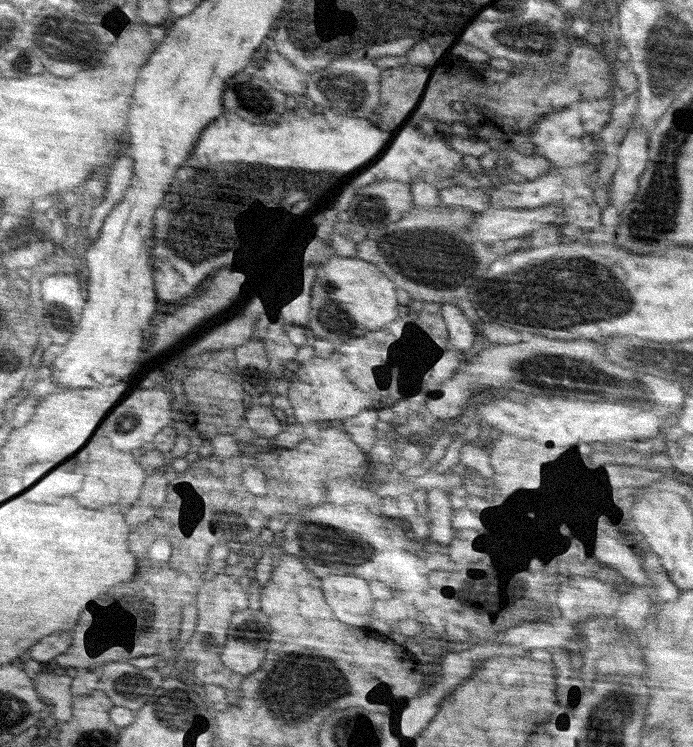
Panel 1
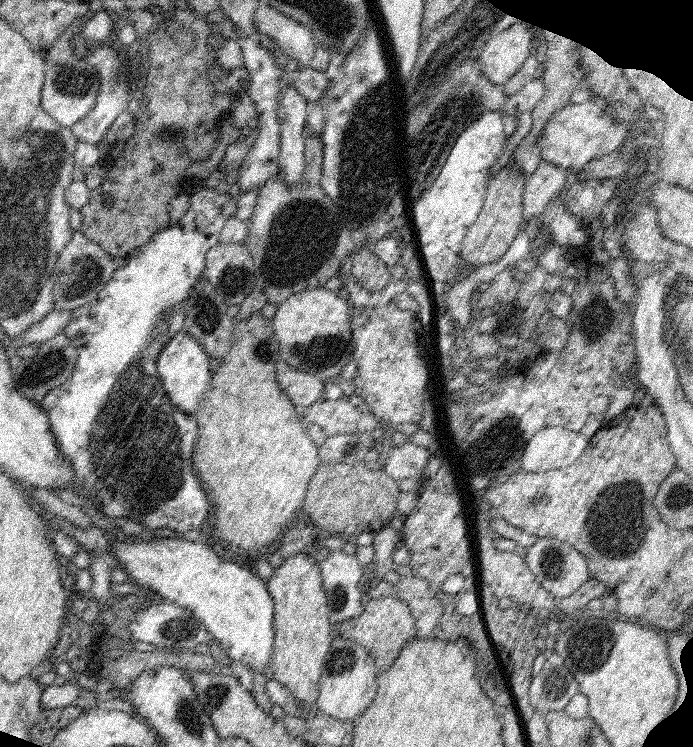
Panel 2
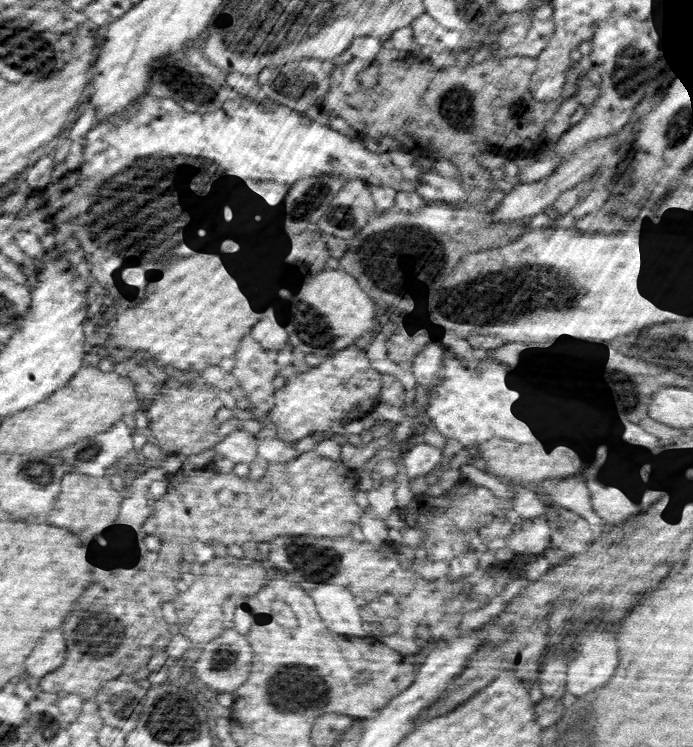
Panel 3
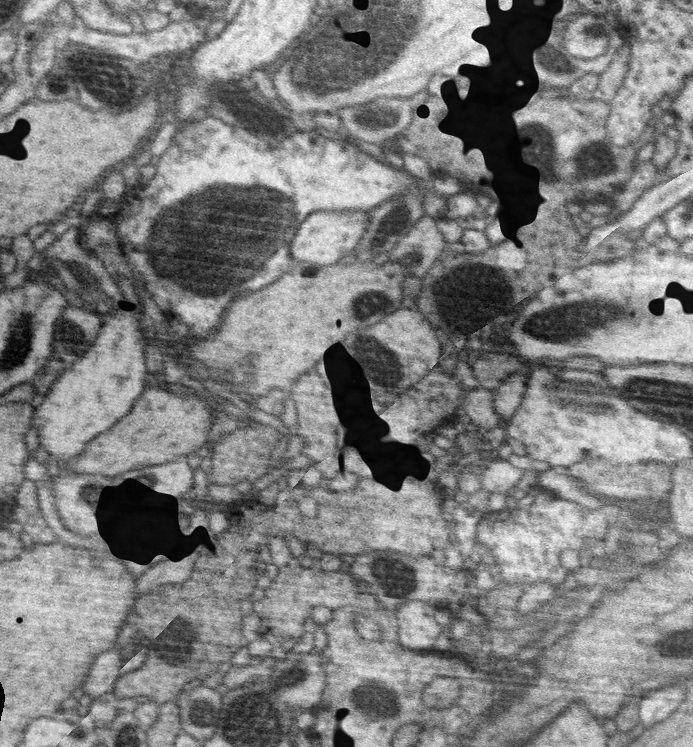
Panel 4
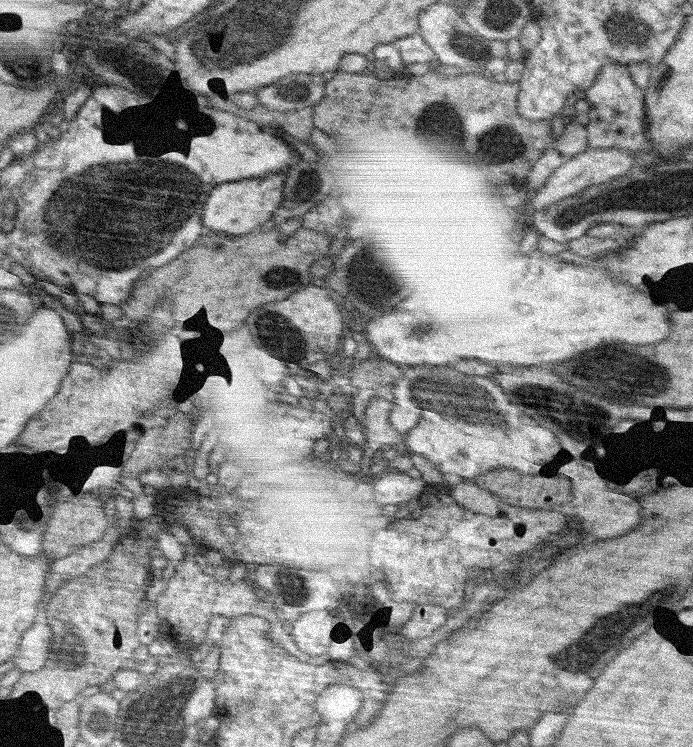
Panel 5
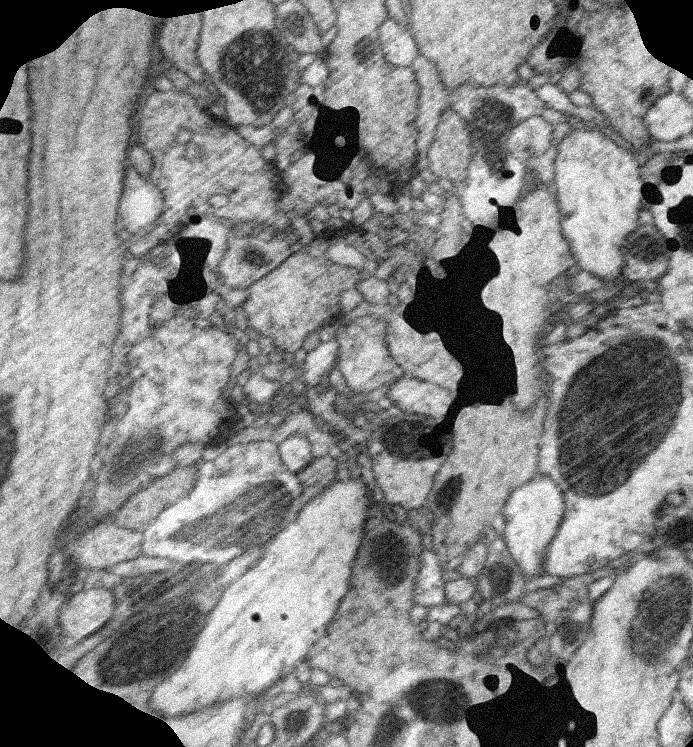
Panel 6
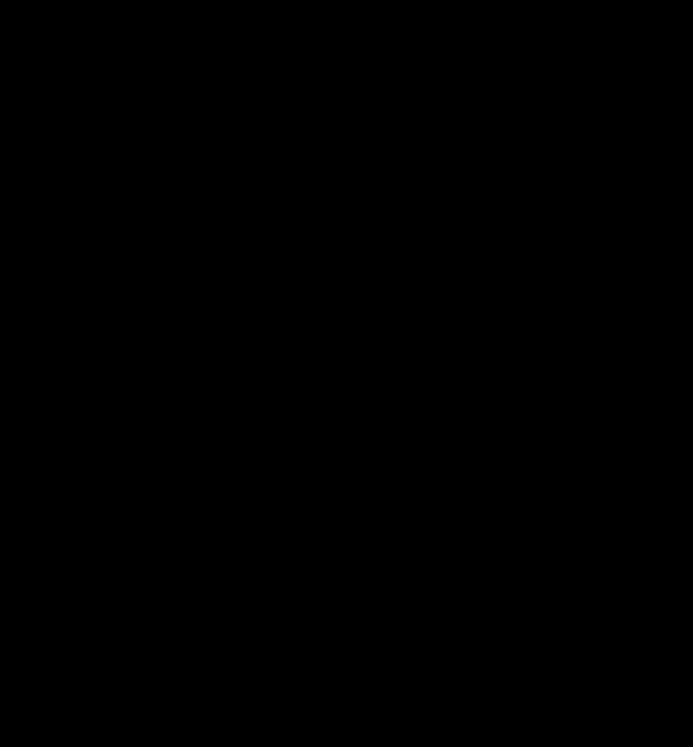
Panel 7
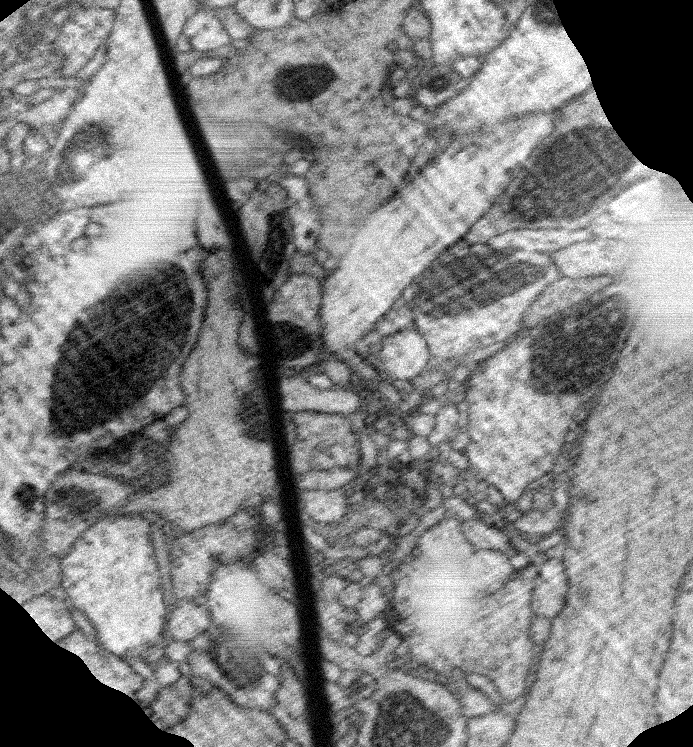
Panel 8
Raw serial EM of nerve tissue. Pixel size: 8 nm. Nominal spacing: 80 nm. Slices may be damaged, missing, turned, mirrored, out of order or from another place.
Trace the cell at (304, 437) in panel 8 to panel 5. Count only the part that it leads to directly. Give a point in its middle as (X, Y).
(291, 434)

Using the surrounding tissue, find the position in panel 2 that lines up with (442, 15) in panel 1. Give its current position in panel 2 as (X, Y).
(47, 159)

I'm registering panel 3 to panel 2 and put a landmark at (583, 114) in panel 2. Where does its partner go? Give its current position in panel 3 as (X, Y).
(652, 498)

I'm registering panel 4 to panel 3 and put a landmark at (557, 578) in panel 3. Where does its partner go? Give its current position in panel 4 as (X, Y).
(639, 602)

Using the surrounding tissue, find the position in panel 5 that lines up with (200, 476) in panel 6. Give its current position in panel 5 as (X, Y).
(482, 469)

